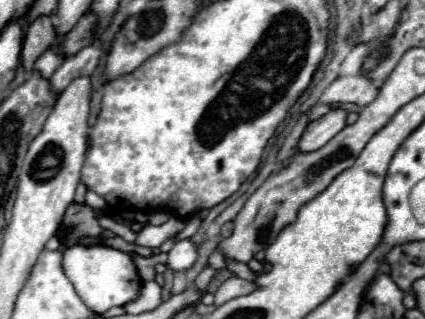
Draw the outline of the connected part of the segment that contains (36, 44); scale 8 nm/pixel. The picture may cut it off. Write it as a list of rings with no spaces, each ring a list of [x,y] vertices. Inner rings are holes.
[[[39,16],[33,20],[23,38],[21,50],[21,64],[25,70],[33,70],[33,62],[51,46],[55,44],[55,28],[49,16]]]

